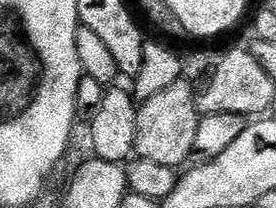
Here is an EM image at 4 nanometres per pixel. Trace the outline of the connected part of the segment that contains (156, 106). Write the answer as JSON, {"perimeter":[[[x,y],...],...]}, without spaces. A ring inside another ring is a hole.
{"perimeter":[[[181,79],[173,83],[173,87],[165,87],[165,91],[139,105],[134,156],[138,160],[159,163],[173,170],[178,170],[179,165],[186,166],[186,161],[195,153],[200,116],[190,80]]]}

